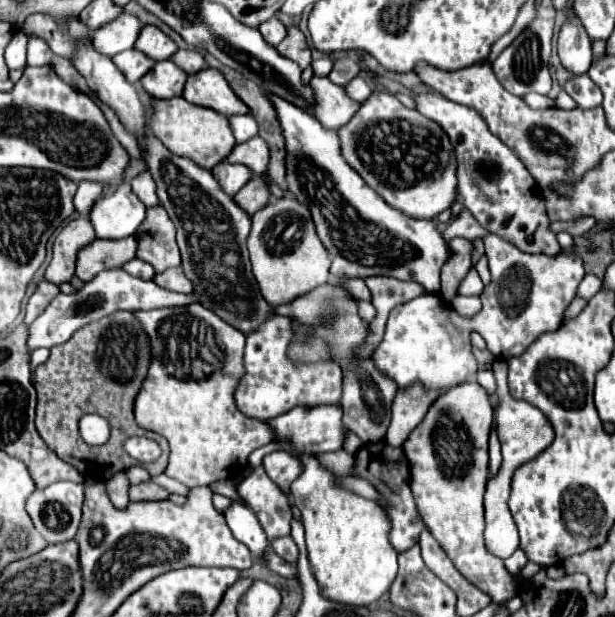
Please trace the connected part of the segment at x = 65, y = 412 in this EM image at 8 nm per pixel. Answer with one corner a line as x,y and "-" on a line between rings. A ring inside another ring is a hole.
114,312
102,320
96,320
92,324
86,324
84,328
80,328
78,332
72,334
72,338
64,344
58,344
58,346
52,346
50,348
50,358
40,364
36,368
36,374
34,374
34,386
36,386
36,392
38,392
38,406
36,406
36,428
40,432
40,436
44,438
44,442
62,458
62,460
68,460
72,466
78,468
80,474
84,474
86,478
94,480
94,482
106,482
108,478
112,478
114,472
118,470
128,470
132,466
138,466
140,462
130,458
124,448
122,448
122,442
124,438
128,436
146,436
146,438
152,438
160,444
162,448
162,456
152,462
152,464
142,464
150,476
158,476
164,472
166,464
168,464
168,442
160,436
160,434
154,434
154,432
148,432
148,430
142,430
134,416
132,416
132,400
144,380
148,372
148,338
144,336
140,324
136,324
132,312
-
86,412
92,412
92,414
100,414
102,418
108,420
110,424
110,440
102,446
88,446
82,436
78,434
78,418

